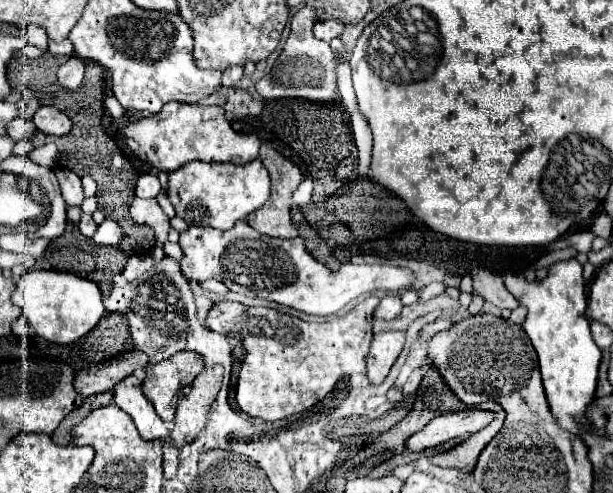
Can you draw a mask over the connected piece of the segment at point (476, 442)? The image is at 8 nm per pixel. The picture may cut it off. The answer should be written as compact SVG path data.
M489 400L489 402L485 402L485 406L487 404L491 404L489 408L495 412L495 420L487 428L483 428L481 432L469 436L465 442L461 442L459 446L451 448L449 452L433 456L431 458L433 464L437 464L441 468L459 468L463 472L471 472L475 468L477 456L483 452L485 444L489 444L489 440L493 440L493 436L501 430L503 420L505 420L505 412L503 412L503 408L497 402Z

